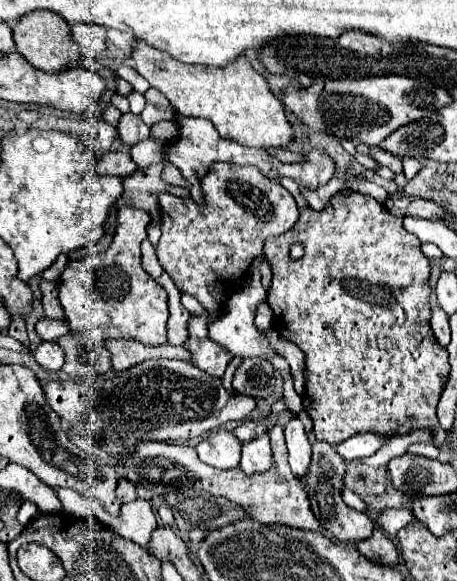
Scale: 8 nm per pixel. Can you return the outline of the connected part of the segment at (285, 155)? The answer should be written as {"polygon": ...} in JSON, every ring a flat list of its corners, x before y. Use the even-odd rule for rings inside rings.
{"polygon":[[265,149,265,151,267,151,269,155,281,159,283,163,293,163,293,161,301,161,301,159,303,159,301,153,293,153,293,151,289,151,289,149]]}

